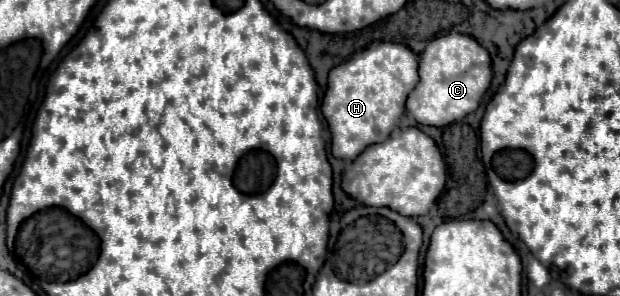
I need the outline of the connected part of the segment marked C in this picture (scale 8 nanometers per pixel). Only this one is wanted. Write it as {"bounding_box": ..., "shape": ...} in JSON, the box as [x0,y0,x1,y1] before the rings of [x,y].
{"bounding_box":[406,34,492,126],"shape":[[[444,34],[428,42],[420,54],[420,82],[410,92],[406,108],[426,126],[446,126],[474,112],[492,82],[492,60],[484,46],[468,34]]]}

